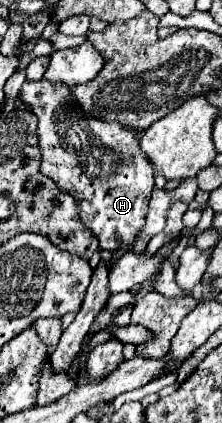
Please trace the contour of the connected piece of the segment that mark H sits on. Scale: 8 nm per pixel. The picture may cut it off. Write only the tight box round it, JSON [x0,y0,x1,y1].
[20,80,154,251]

